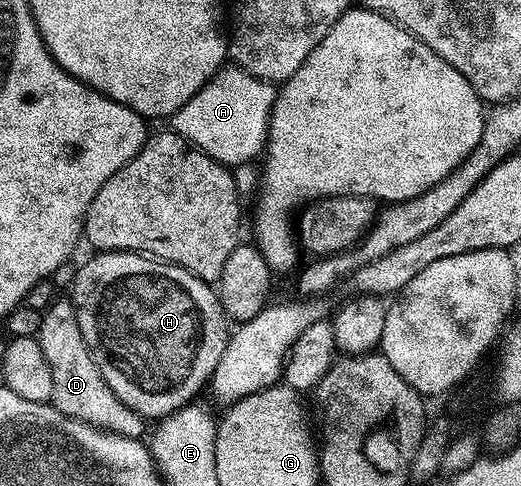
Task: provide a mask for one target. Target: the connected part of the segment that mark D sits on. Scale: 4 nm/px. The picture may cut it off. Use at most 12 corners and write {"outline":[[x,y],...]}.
{"outline":[[73,300],[36,336],[61,413],[116,435],[147,422],[116,399],[84,343]]}

